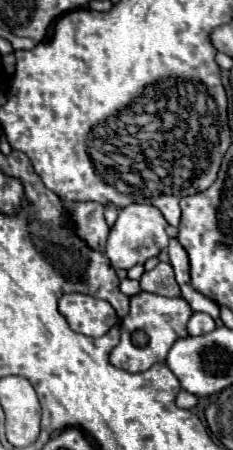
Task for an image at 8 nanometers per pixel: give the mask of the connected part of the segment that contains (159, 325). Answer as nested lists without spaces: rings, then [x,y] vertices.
[[[138,292],[130,298],[130,312],[120,320],[120,332],[122,340],[120,344],[110,352],[110,362],[126,372],[144,372],[152,364],[164,362],[164,356],[168,354],[168,348],[178,338],[188,336],[186,324],[194,310],[184,298],[166,298],[166,296],[152,296],[150,292]]]

